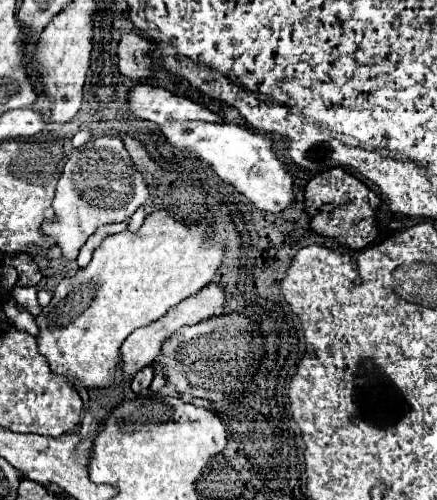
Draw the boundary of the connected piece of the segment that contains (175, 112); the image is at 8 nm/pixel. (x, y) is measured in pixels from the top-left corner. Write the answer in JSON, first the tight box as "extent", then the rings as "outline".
{"extent":[129,84,225,124],"outline":[[[147,84],[135,86],[131,90],[129,108],[135,116],[151,120],[155,124],[163,124],[167,120],[201,120],[225,124],[219,114],[211,112],[203,104],[197,104],[187,96],[171,94],[169,90]]]}

